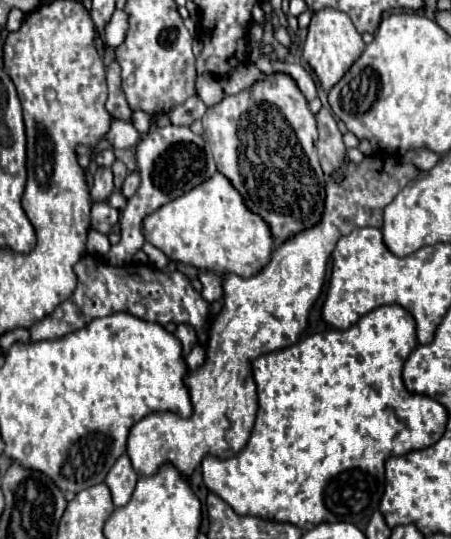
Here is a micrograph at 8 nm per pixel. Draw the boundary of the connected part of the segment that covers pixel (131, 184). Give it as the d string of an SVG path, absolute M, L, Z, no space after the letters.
M133 172L133 174L129 174L129 176L125 178L125 182L123 182L123 186L121 186L119 192L123 194L123 198L131 198L131 196L135 194L137 186L139 186L139 174Z

